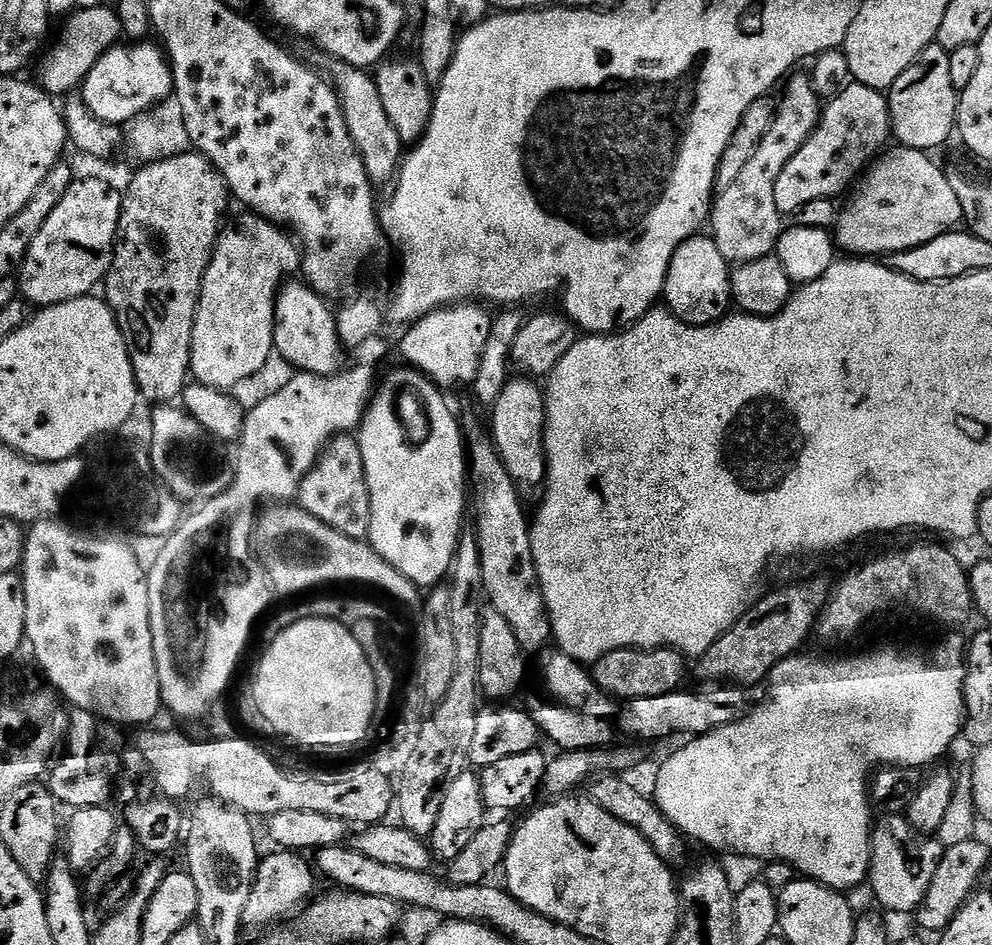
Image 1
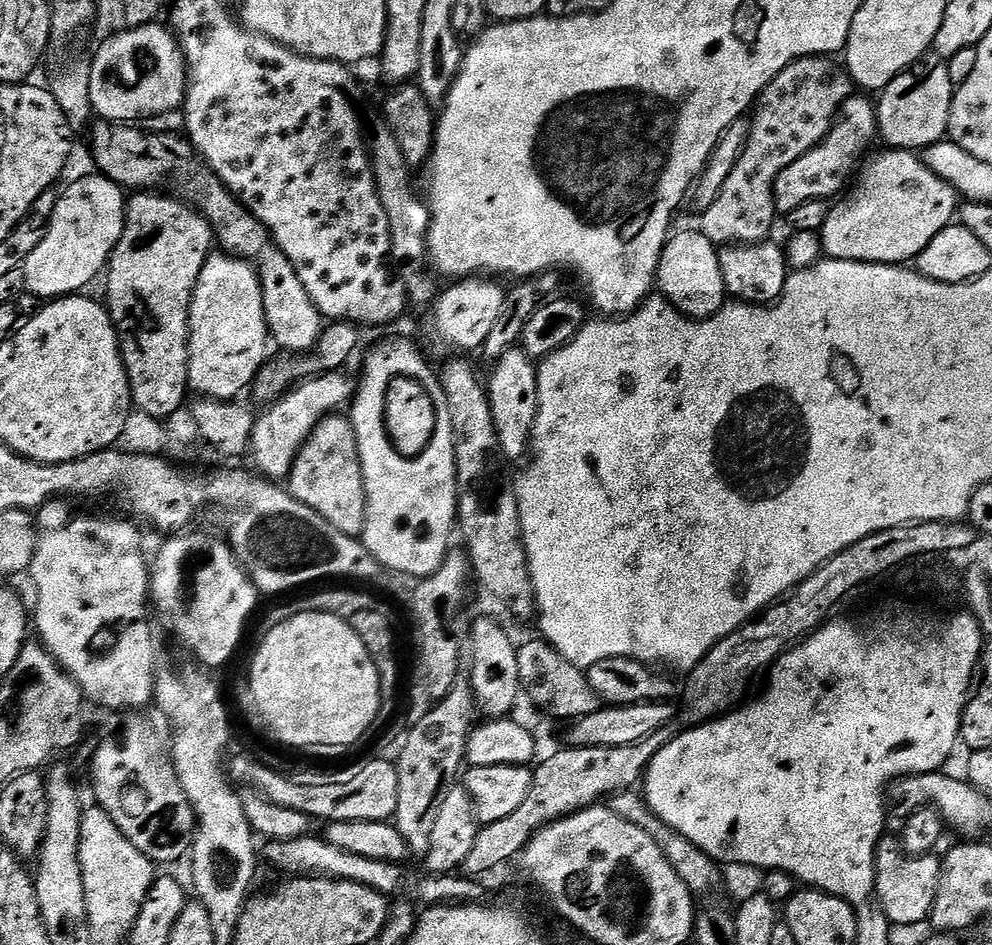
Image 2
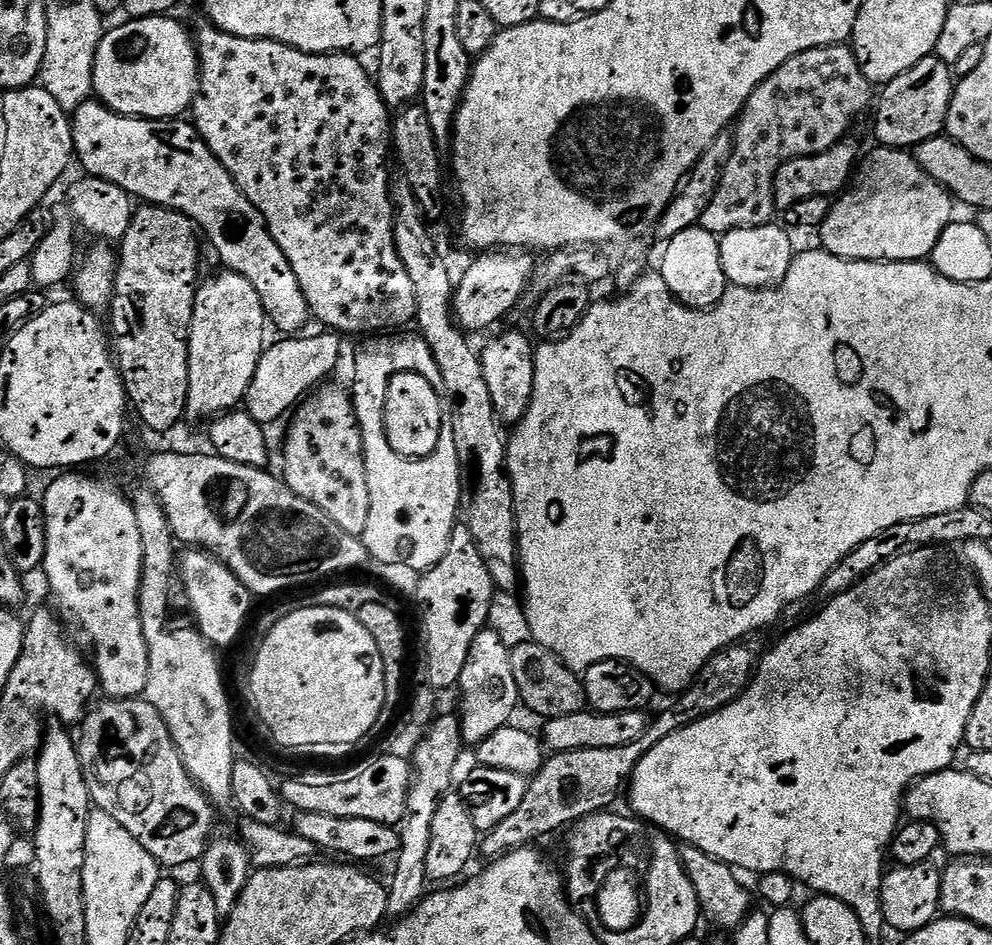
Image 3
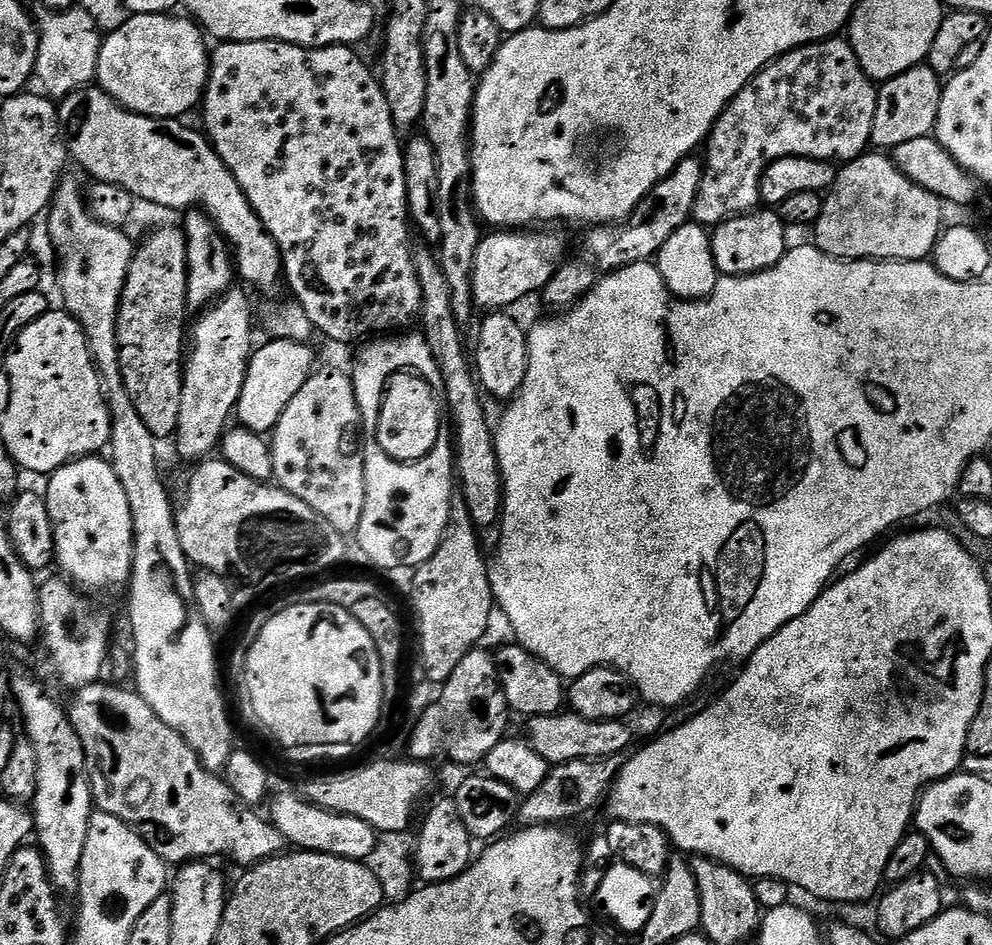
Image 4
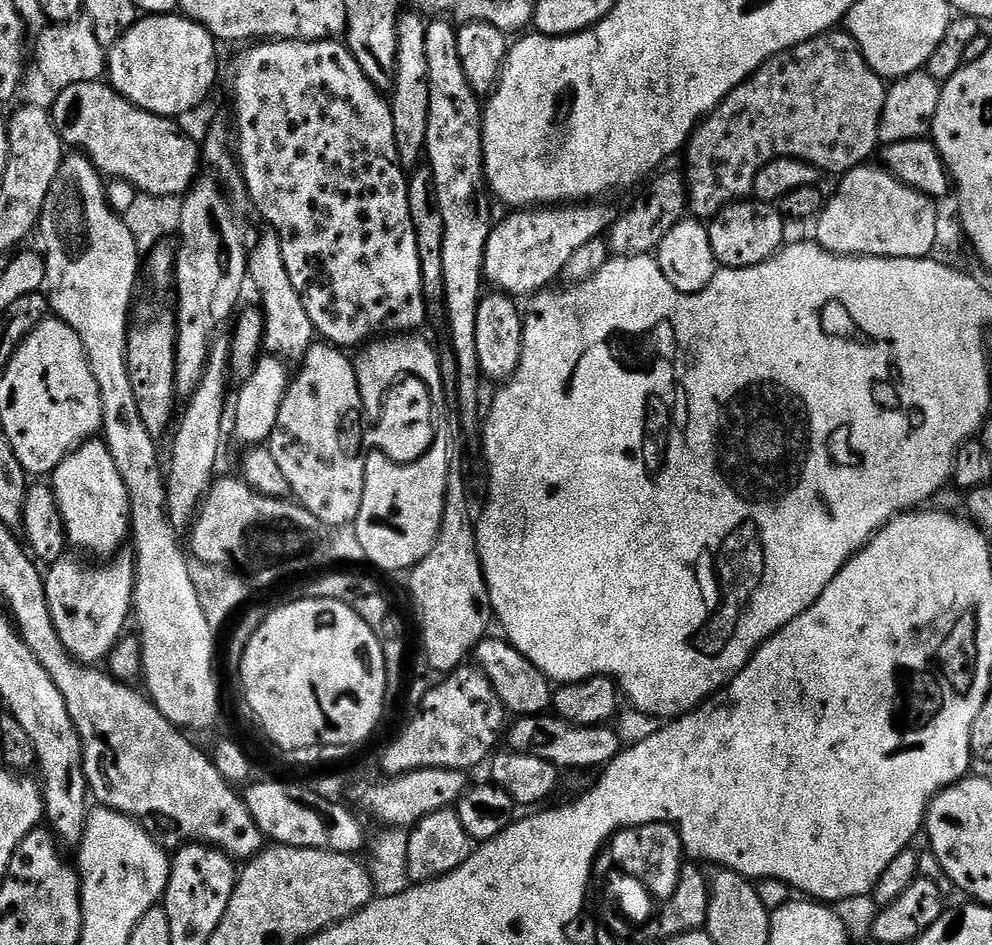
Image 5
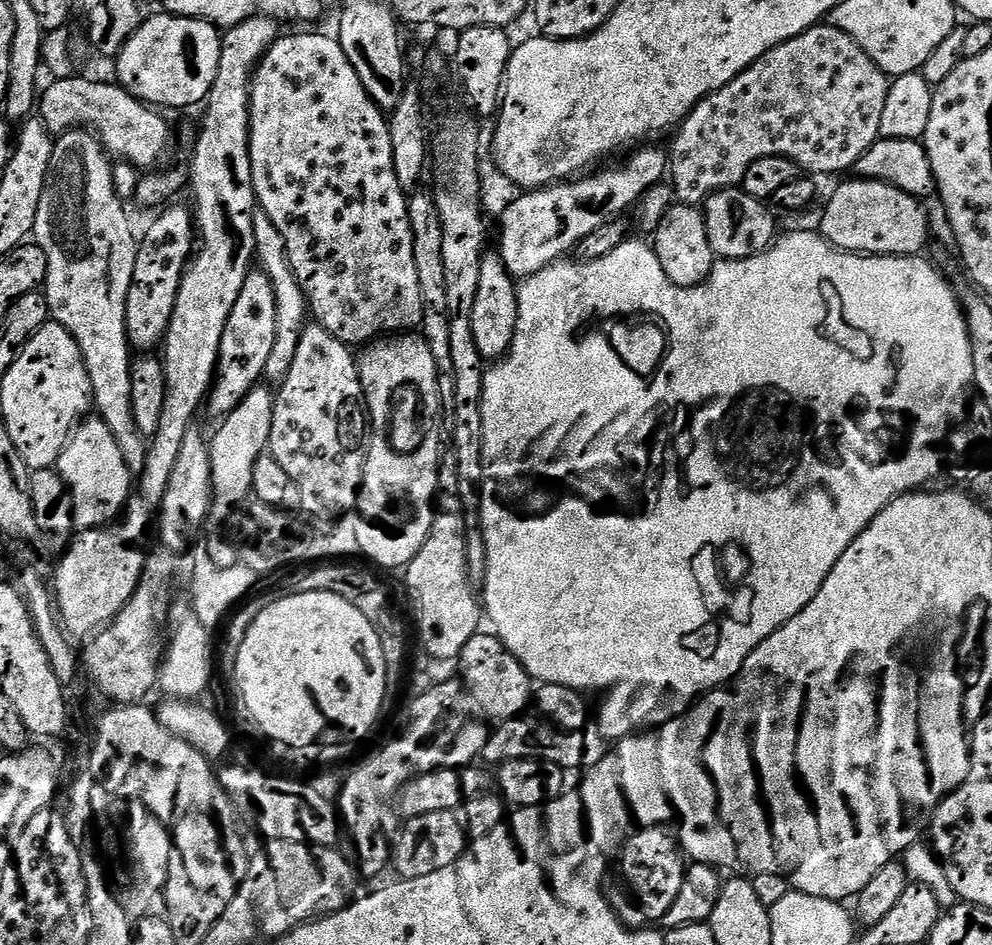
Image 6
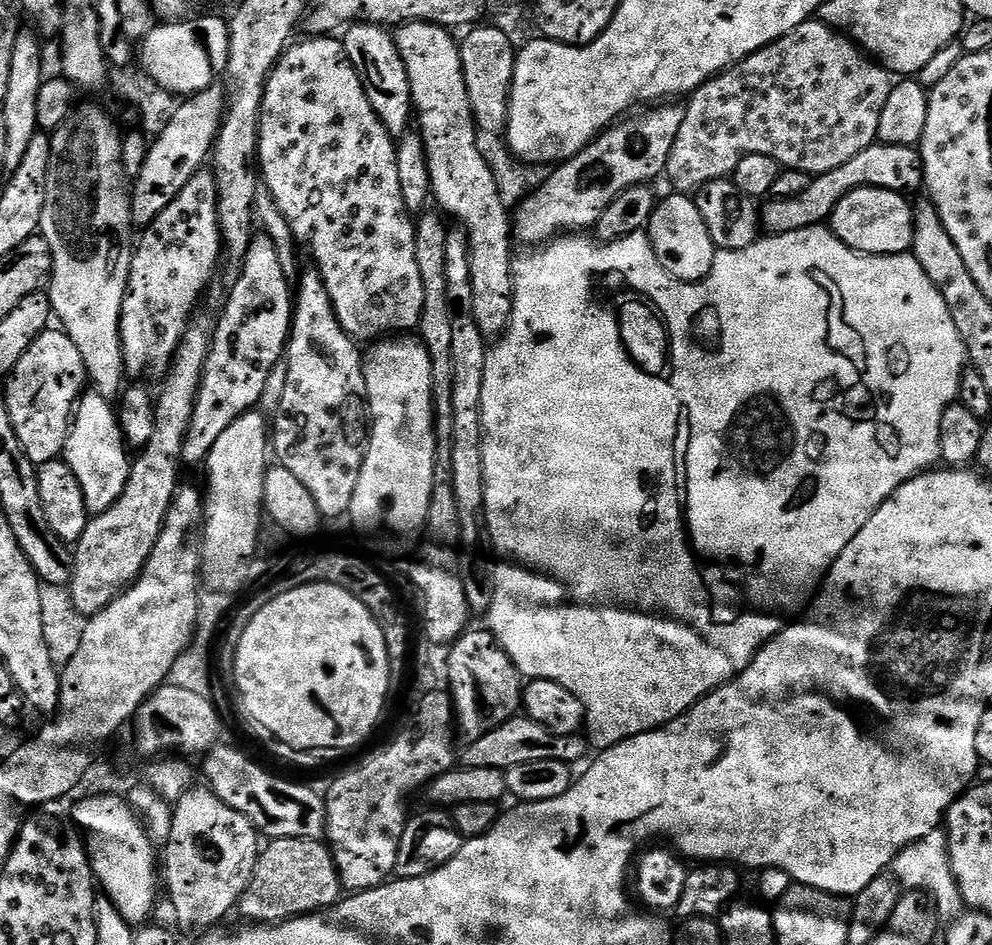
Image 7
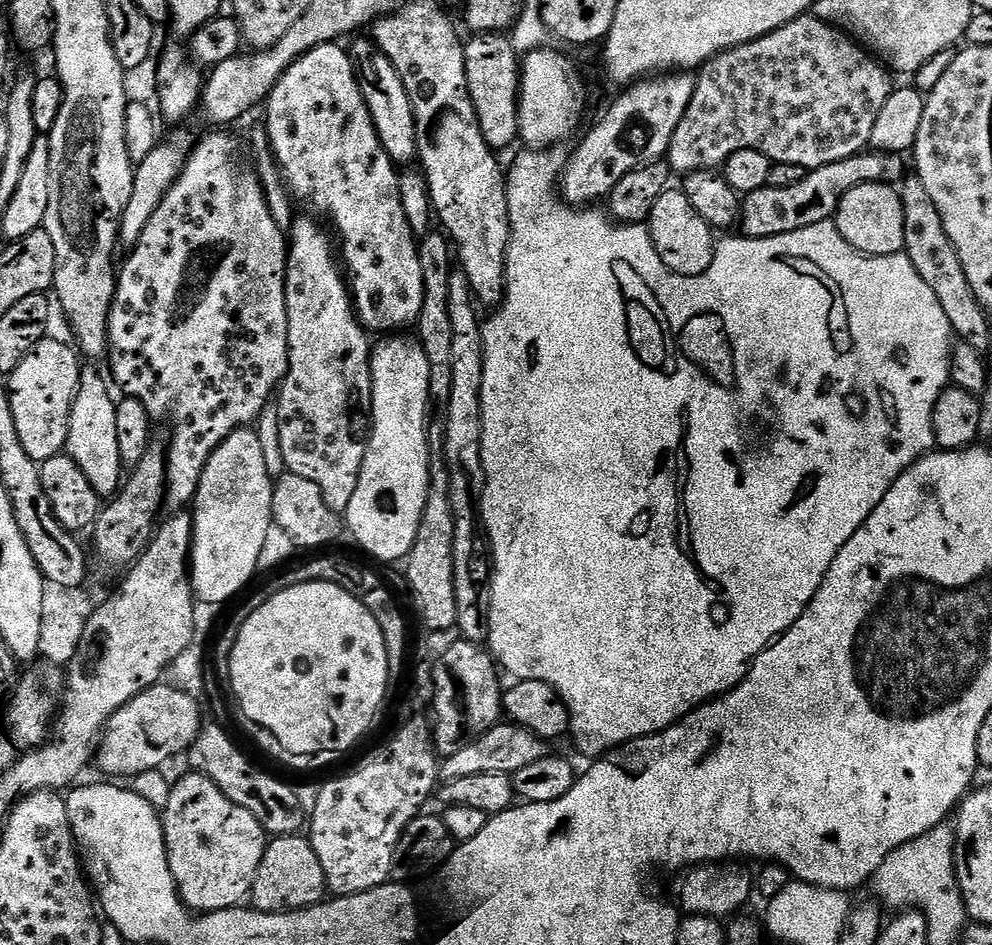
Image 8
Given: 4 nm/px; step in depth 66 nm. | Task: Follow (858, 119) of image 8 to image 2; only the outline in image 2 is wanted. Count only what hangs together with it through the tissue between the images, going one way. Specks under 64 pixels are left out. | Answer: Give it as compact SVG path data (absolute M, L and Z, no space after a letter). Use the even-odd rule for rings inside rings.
M807 56L801 60L790 62L766 90L760 92L754 107L750 112L750 127L748 141L744 152L734 164L734 170L730 172L730 178L726 178L722 186L722 194L714 202L714 206L703 209L704 216L698 224L699 231L710 238L710 242L717 246L730 244L758 244L769 239L772 227L776 224L778 213L774 202L774 182L790 162L798 162L802 154L814 150L826 138L826 134L832 129L838 117L841 115L848 97L853 95L854 85L847 71L838 69L832 65L831 59L823 56Z

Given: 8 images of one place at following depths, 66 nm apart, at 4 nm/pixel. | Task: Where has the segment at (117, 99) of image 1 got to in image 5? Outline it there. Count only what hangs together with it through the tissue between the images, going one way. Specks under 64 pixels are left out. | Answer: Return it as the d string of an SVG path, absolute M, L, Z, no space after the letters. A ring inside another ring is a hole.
M183 14L149 15L137 19L106 52L106 80L134 106L159 116L183 117L183 112L196 108L216 84L216 47L218 41L205 28Z

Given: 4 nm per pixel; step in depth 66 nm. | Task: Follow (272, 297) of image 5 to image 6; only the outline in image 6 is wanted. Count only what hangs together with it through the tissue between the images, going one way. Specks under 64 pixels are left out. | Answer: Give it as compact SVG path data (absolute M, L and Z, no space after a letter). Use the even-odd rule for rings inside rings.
M259 208L254 214L254 236L257 265L270 278L271 284L274 286L275 300L278 302L278 335L275 339L273 353L270 354L269 361L266 362L264 374L269 383L279 384L289 373L290 366L293 365L295 351L307 325L308 318L306 316L308 317L310 308L307 304L307 296L301 290L293 268L290 266L284 237L278 233L278 228L274 226L269 215Z

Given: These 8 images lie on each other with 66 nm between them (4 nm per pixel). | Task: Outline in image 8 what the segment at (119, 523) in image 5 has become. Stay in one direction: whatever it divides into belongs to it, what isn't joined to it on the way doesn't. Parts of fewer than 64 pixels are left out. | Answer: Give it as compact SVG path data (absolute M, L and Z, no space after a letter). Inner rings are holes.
M85 367L80 373L80 388L72 403L72 413L68 419L67 455L78 462L82 474L90 478L90 486L101 498L108 498L119 489L122 483L122 465L118 458L118 430L114 426L116 400L108 393L110 384L95 372Z

